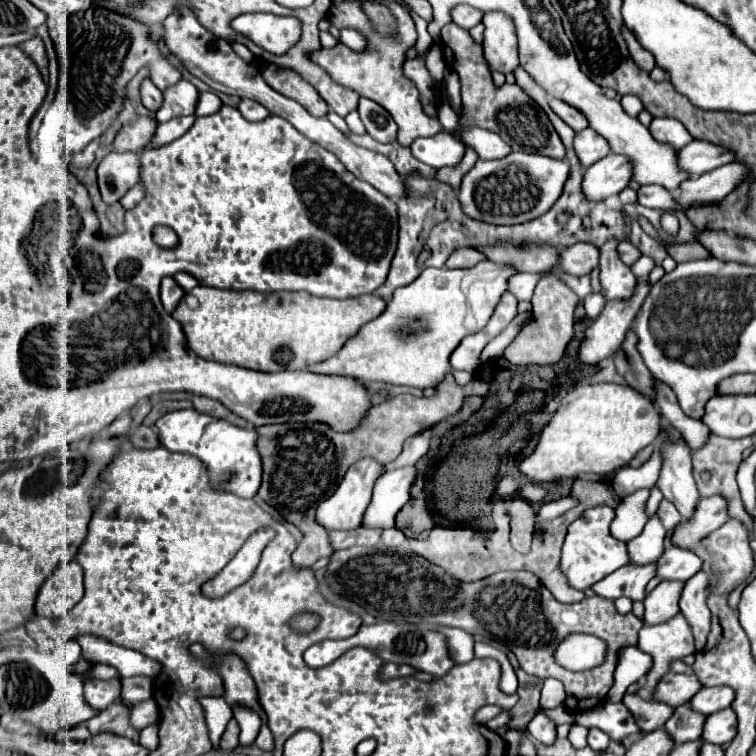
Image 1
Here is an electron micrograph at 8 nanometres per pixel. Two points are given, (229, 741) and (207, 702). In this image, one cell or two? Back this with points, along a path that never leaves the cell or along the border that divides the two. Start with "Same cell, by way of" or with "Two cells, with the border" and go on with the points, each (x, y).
Two cells, with the border (219, 747), (220, 738), (222, 737), (222, 734), (224, 733), (224, 730), (226, 729), (228, 722), (233, 717)

